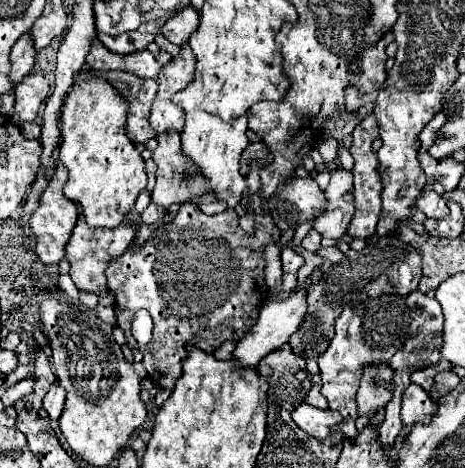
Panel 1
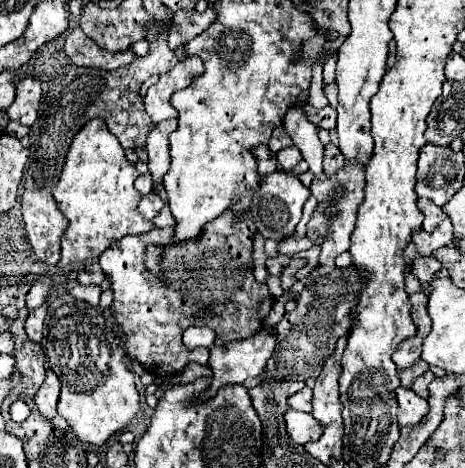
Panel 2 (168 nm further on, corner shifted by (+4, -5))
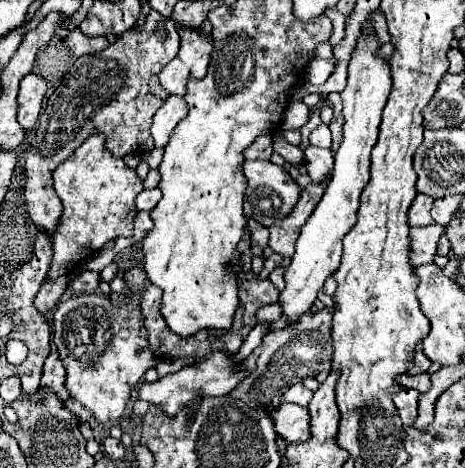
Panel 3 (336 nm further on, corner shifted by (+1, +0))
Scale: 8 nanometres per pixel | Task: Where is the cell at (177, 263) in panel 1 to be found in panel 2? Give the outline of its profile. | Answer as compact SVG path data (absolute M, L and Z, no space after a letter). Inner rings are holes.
M225 210L219 218L211 220L199 238L175 242L175 228L153 228L141 236L125 236L117 240L117 244L111 244L99 258L99 264L105 272L105 276L111 282L113 290L113 318L119 324L123 336L125 336L125 356L131 360L137 360L147 372L159 378L177 376L183 372L183 368L189 362L207 364L209 360L209 348L195 348L189 350L181 342L181 334L187 326L209 326L215 330L215 346L225 346L227 342L249 338L249 334L257 332L257 328L263 326L271 306L273 298L267 290L267 284L259 284L253 278L251 270L251 250L253 250L253 236L257 234L253 216L247 212L245 220L241 220L233 210ZM147 246L159 246L163 250L161 258L161 274L165 280L157 280L153 272L147 272L145 268L145 248Z

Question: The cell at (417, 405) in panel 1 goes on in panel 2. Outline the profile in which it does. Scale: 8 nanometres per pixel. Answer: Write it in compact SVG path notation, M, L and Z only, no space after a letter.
M397 388L397 402L399 402L399 426L417 424L429 410L427 400L417 396L411 388Z

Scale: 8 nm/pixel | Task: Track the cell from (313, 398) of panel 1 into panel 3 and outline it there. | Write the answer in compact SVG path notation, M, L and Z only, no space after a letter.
M296 383L296 385L292 385L292 387L284 393L284 401L288 401L288 403L296 403L296 405L306 407L306 405L310 403L312 395L314 395L314 393L312 393L310 389L306 389L302 383Z

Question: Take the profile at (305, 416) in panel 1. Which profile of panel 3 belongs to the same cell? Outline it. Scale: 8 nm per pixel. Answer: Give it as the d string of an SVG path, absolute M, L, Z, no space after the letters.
M282 403L270 413L276 425L276 433L286 439L286 443L304 443L310 437L310 415L306 407L294 403Z

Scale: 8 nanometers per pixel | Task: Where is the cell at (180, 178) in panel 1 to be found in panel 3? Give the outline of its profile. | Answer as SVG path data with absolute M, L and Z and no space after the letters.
M170 95L164 105L156 111L154 123L152 123L152 137L156 147L164 147L170 139L170 133L174 127L188 115L188 107L184 103L184 97Z

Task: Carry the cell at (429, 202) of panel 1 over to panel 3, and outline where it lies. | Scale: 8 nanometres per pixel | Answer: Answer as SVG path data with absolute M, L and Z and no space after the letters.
M422 193L416 195L416 199L412 201L412 207L410 207L410 211L408 211L408 223L410 223L410 227L432 225L432 223L434 223L434 219L432 219L432 215L430 215L432 203L434 203L432 197L422 195Z

